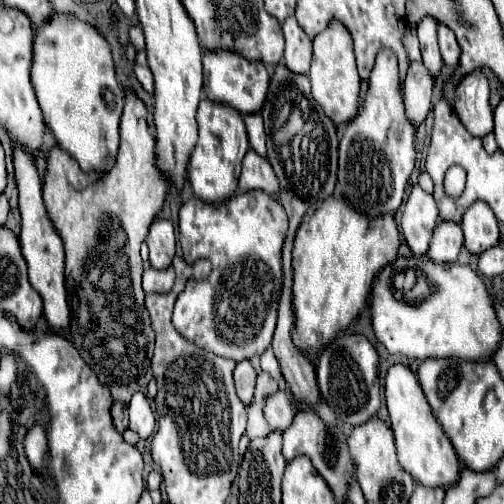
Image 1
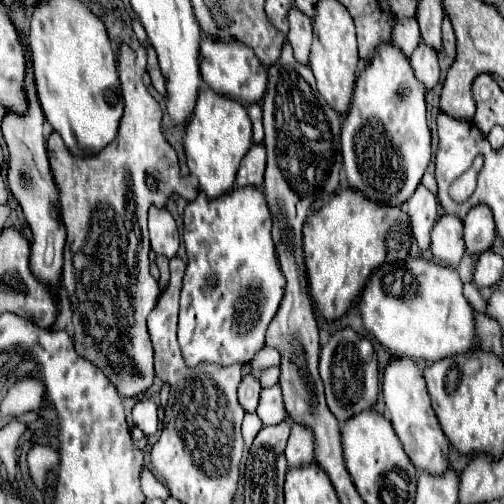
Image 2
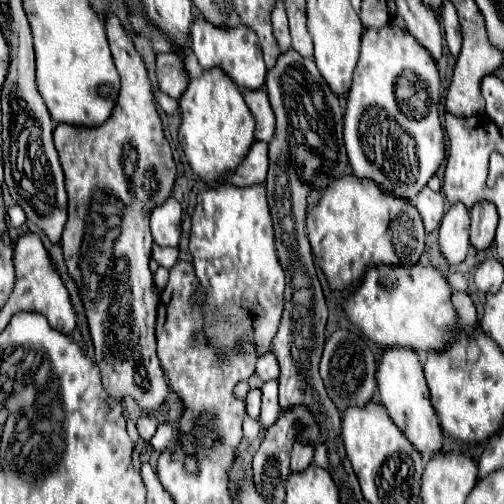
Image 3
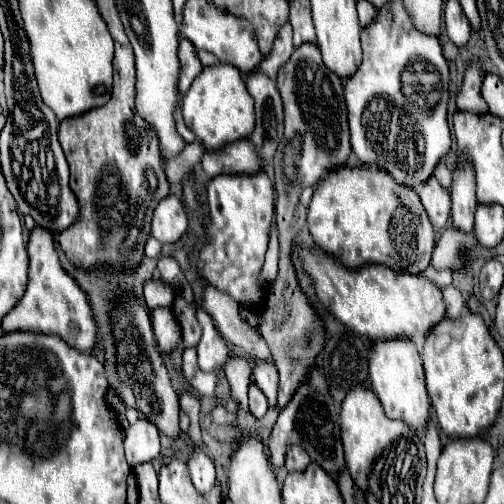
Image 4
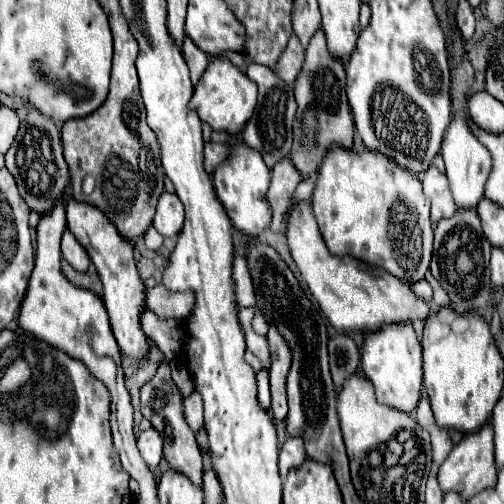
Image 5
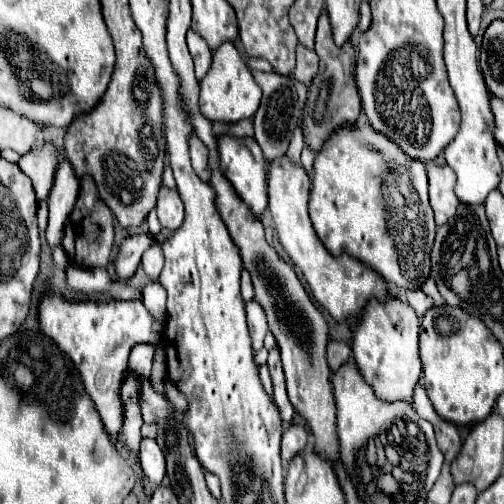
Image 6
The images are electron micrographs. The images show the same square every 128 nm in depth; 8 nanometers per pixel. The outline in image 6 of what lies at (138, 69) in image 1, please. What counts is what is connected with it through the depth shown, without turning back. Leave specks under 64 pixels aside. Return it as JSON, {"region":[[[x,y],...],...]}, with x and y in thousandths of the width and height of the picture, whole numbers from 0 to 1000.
{"region":[[[373,60],[369,67],[369,83],[377,95],[377,107],[385,115],[385,135],[389,135],[389,159],[401,159],[405,147],[413,143],[417,127],[421,127],[421,99],[413,95],[413,87],[405,87],[405,79],[397,79],[397,71],[381,60]]]}

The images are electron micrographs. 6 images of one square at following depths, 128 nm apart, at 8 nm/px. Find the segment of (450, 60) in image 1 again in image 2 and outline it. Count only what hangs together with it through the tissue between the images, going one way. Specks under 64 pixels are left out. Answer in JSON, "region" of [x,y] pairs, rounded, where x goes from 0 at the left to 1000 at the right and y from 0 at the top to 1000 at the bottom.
{"region":[[[881,32],[881,48],[877,48],[877,91],[881,91],[881,103],[889,107],[889,115],[901,119],[901,111],[905,111],[905,71],[901,71],[901,60],[897,60],[889,32]]]}

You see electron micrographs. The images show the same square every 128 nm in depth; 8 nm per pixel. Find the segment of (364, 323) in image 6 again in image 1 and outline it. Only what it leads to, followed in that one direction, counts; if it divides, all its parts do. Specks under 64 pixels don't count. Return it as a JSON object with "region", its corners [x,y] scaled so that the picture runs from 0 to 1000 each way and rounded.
{"region":[[[802,722],[774,726],[766,742],[762,778],[766,778],[766,806],[774,817],[774,849],[786,869],[786,901],[794,929],[806,933],[837,964],[853,968],[901,964],[913,944],[913,913],[889,865],[881,865],[881,853],[857,825],[857,813],[841,794],[841,778],[825,754],[825,742]]]}

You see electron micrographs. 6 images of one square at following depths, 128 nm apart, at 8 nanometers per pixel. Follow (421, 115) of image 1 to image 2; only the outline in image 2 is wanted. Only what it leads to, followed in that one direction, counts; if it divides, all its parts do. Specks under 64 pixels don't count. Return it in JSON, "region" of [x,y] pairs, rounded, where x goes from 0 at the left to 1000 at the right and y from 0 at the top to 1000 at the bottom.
{"region":[[[837,83],[833,95],[825,95],[825,103],[813,111],[813,127],[817,127],[825,159],[837,163],[837,171],[841,171],[845,183],[853,183],[869,167],[869,147],[873,147],[865,103],[857,103]]]}

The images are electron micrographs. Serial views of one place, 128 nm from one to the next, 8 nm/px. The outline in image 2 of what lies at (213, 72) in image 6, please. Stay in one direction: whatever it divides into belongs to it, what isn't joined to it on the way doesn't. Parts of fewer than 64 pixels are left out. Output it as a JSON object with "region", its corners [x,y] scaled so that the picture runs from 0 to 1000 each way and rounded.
{"region":[[[417,175],[397,179],[389,218],[377,230],[377,242],[369,246],[369,270],[365,270],[365,302],[369,302],[373,333],[377,333],[377,345],[393,353],[393,377],[405,381],[417,397],[460,377],[476,317],[484,313],[484,306],[492,302],[496,290],[500,290],[500,246],[492,238],[488,214],[480,206],[472,206],[468,198],[452,198],[448,190],[429,190]]]}

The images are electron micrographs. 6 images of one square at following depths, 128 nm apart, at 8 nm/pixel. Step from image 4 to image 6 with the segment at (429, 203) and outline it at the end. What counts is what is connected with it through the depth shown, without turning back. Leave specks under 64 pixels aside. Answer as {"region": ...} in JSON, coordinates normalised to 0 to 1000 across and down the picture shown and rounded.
{"region":[[[845,325],[845,341],[849,341],[849,385],[865,429],[865,448],[877,448],[889,440],[889,433],[901,429],[913,405],[897,381],[901,349],[889,329],[865,325]]]}

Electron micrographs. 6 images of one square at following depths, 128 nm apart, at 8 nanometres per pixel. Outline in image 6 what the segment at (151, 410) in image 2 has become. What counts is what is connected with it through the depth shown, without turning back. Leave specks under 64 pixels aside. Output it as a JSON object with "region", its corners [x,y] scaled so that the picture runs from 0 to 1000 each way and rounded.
{"region":[[[286,869],[278,877],[278,921],[282,921],[282,933],[290,937],[290,948],[302,960],[321,956],[321,948],[329,944],[329,913],[325,913],[325,897],[310,881],[310,873]]]}

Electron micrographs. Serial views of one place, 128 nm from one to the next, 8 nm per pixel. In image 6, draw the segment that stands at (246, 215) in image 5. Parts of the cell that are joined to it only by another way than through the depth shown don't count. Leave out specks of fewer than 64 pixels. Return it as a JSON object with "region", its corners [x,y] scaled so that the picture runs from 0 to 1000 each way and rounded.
{"region":[[[437,270],[433,274],[433,302],[437,302],[437,337],[460,365],[472,393],[496,413],[496,421],[516,433],[528,417],[532,389],[532,325],[524,317],[524,306],[516,302],[516,290],[500,274],[464,274],[464,270]]]}

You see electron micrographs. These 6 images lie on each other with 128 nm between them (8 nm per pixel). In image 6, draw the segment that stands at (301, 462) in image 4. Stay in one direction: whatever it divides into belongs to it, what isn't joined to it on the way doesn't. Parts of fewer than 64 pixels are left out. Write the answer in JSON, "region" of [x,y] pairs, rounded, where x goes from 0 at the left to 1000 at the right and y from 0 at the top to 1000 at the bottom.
{"region":[[[571,845],[560,865],[560,921],[563,929],[575,921],[575,913],[603,897],[611,885],[611,853],[603,845]]]}

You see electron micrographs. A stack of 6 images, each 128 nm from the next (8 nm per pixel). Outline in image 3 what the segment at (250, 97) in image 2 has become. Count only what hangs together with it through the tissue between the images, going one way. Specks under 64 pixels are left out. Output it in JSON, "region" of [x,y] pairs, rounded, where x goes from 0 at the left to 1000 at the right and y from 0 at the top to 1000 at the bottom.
{"region":[[[389,32],[385,48],[381,48],[381,103],[389,107],[389,115],[393,115],[393,123],[405,139],[437,135],[448,151],[460,155],[460,163],[472,175],[512,179],[512,175],[524,171],[528,131],[524,131],[524,119],[520,119],[512,75],[488,52],[448,60],[448,56],[429,56],[429,52],[413,48],[401,32]]]}

